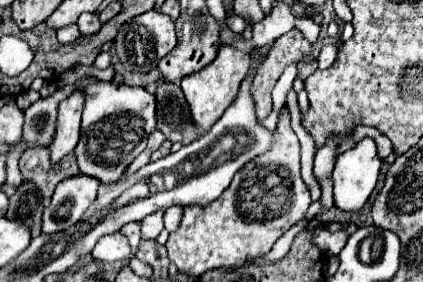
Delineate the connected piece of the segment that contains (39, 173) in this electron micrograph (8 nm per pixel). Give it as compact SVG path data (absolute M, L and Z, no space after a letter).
M49 149L37 153L23 153L19 159L19 169L23 173L23 179L33 181L43 193L43 197L51 197L55 185L67 175L79 173L77 159L73 159L73 153L65 155L65 159L61 159L59 163L51 163Z

